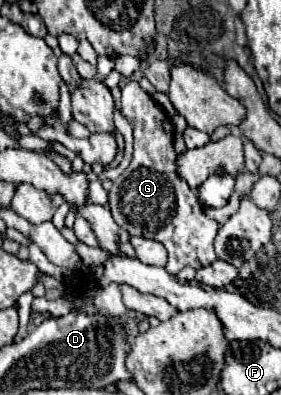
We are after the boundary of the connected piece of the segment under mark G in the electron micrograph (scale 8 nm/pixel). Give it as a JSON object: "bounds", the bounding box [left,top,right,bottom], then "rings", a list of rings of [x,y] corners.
{"bounds":[110,80,218,274],"rings":[[[136,80],[122,88],[120,110],[134,126],[134,158],[130,166],[114,180],[110,190],[110,210],[116,224],[132,234],[144,230],[144,236],[158,240],[168,250],[166,270],[178,274],[190,266],[194,270],[210,266],[216,260],[214,238],[218,224],[198,206],[196,192],[176,174],[174,126],[166,112],[140,88]]]}

